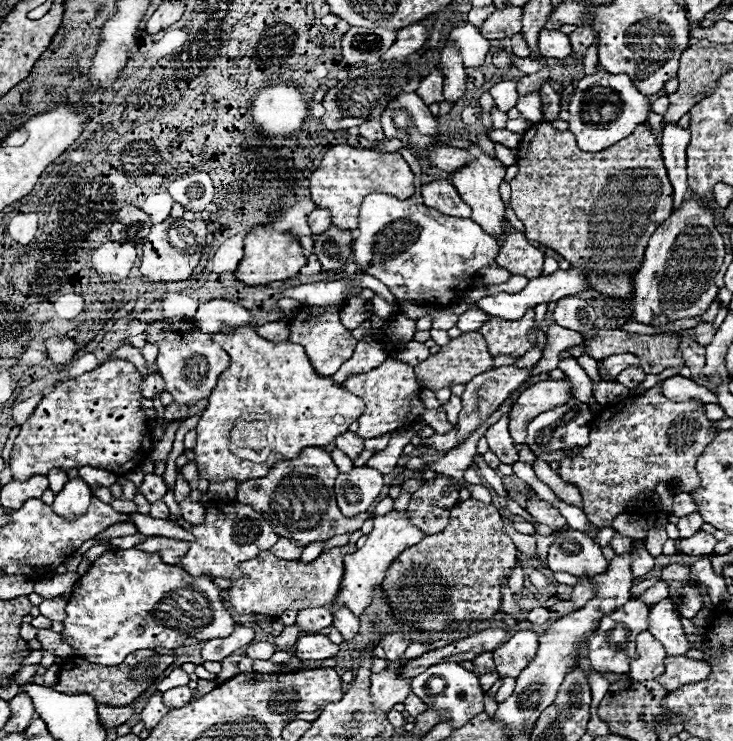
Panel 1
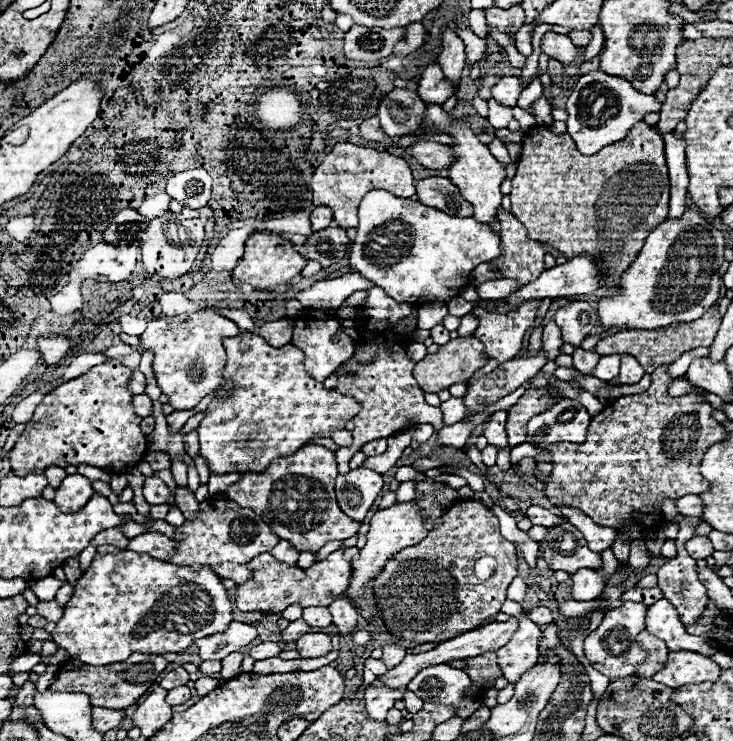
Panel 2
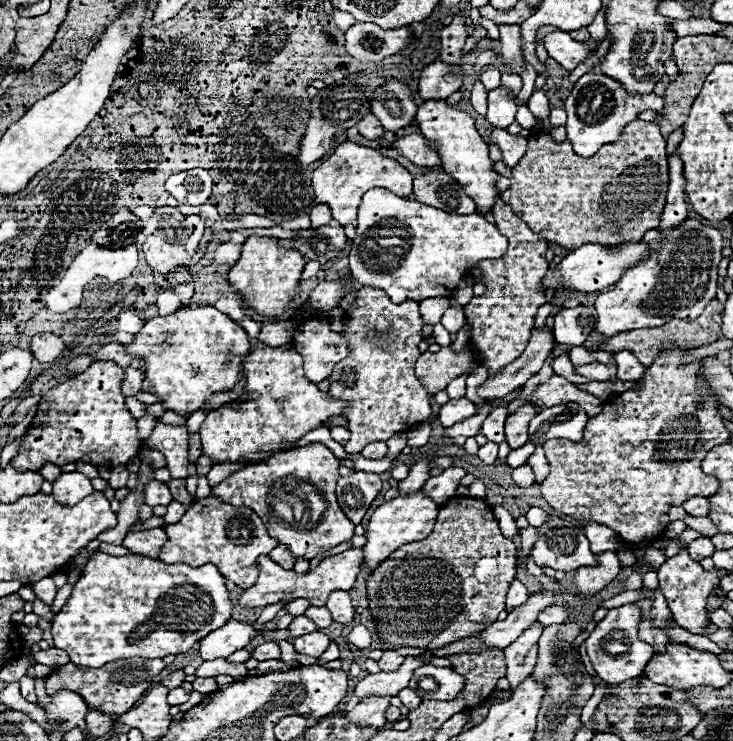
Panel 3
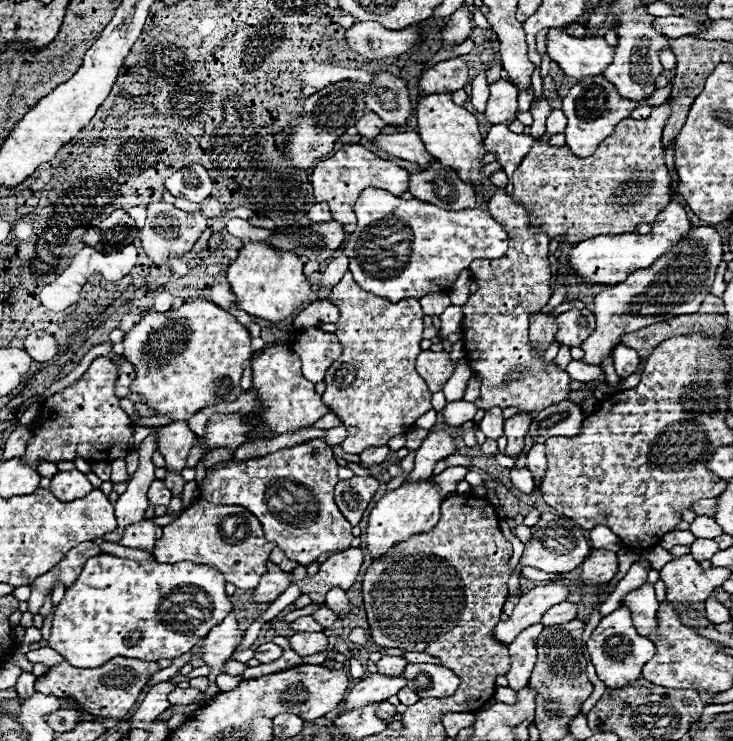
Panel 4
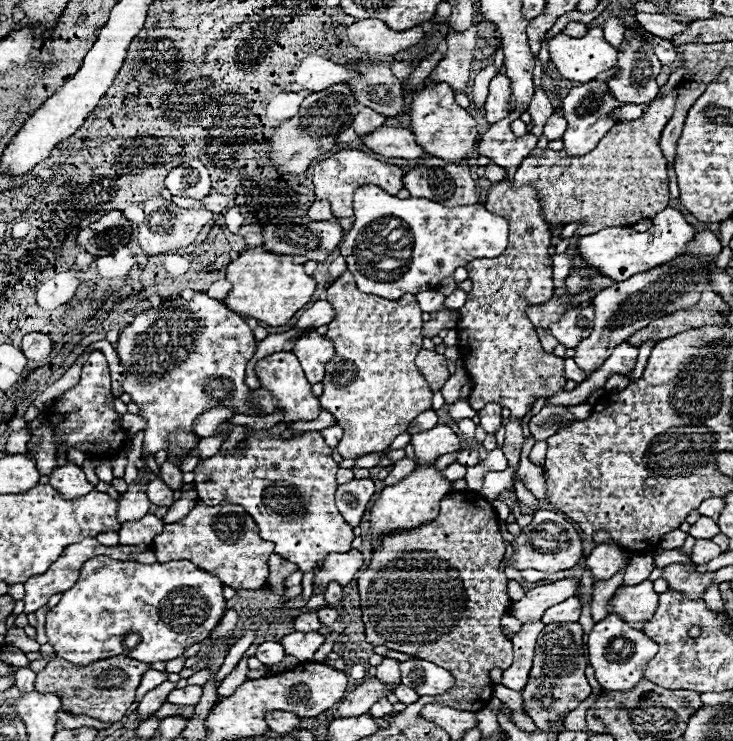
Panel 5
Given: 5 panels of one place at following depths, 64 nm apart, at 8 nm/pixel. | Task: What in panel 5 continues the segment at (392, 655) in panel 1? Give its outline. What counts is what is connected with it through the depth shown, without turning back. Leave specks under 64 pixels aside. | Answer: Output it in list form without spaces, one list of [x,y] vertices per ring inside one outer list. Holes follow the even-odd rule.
[[[384,658],[382,664],[376,668],[376,678],[386,684],[386,686],[394,686],[400,682],[400,668],[398,668],[398,660],[392,658]]]

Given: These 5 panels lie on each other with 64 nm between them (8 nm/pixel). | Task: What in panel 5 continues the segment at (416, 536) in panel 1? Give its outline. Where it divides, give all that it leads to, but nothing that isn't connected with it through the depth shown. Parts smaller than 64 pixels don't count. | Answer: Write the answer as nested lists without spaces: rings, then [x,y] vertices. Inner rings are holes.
[[[434,464],[418,466],[406,478],[402,478],[398,484],[386,486],[382,490],[380,498],[374,502],[372,512],[370,512],[370,516],[372,516],[372,528],[370,528],[372,546],[376,548],[380,536],[386,532],[406,530],[406,528],[414,528],[418,524],[434,520],[434,516],[438,516],[438,504],[450,492],[450,488],[452,488],[452,482],[446,480],[442,476],[442,470],[436,470]]]

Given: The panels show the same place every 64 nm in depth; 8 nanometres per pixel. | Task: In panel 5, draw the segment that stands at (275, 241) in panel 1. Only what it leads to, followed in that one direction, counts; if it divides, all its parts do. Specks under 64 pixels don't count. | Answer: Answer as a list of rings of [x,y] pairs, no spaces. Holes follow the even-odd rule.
[[[250,248],[230,262],[226,268],[226,280],[232,284],[232,290],[226,296],[226,306],[236,314],[268,326],[284,326],[316,290],[316,280],[304,272],[302,264],[294,264],[292,256],[272,254],[262,248]]]

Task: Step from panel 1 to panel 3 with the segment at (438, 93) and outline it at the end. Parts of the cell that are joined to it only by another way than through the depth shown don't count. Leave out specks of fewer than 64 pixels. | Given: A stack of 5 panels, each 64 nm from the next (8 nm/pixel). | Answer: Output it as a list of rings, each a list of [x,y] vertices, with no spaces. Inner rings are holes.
[[[446,62],[428,64],[420,76],[420,96],[428,98],[448,98],[462,86],[462,68],[450,66]]]

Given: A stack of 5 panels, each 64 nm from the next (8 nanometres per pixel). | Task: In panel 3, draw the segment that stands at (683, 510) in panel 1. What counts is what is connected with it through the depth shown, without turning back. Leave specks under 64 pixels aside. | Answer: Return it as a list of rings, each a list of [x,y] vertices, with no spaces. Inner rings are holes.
[[[692,496],[690,500],[686,500],[686,504],[682,504],[684,510],[692,516],[708,516],[710,514],[710,500],[704,496]]]

